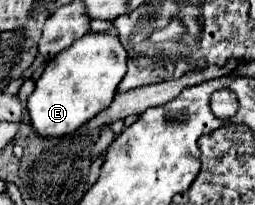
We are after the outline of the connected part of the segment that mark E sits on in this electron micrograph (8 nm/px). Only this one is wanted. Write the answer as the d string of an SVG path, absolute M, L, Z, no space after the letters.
M88 32L62 54L54 56L28 98L32 128L42 138L62 138L110 106L116 86L126 74L126 50L116 34Z

